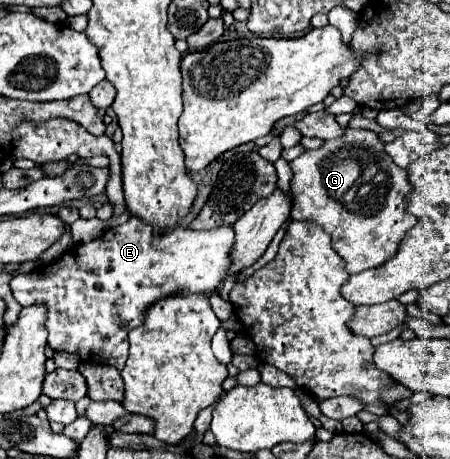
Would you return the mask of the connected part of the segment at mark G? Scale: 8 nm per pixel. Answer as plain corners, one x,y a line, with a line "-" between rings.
348,128
342,138
326,140
318,150
306,150
290,166
294,172
290,182
294,194
292,220
320,224
332,238
334,250
346,260
348,274
390,260
404,234
416,224
416,218
406,212
406,194
410,192
406,170
398,168
384,152
376,132

